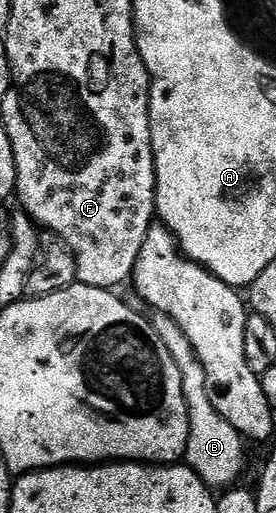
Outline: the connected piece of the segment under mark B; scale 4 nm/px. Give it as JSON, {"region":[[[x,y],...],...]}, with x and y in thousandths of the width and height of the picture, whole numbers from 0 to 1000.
{"region":[[[562,610],[554,632],[583,669],[598,669],[598,684],[641,708],[641,723],[656,723],[656,747],[670,762],[670,786],[685,801],[685,864],[670,885],[674,906],[725,930],[768,957],[808,957],[848,947],[851,938],[880,922],[880,867],[888,854],[826,825],[772,793],[750,760],[743,723],[699,684],[699,669],[670,657],[670,645],[612,622],[612,614]]]}

